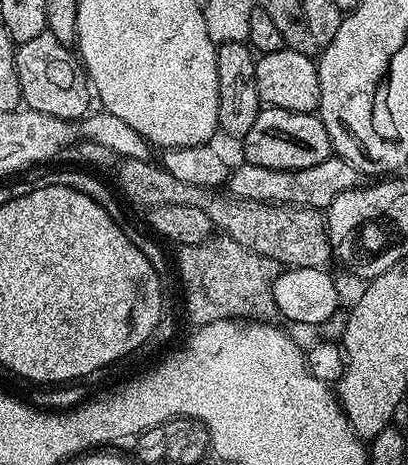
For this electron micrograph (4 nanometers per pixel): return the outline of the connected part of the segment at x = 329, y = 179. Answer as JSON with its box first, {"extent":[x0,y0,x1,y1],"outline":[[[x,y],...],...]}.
{"extent":[228,154,364,210],"outline":[[[331,154],[324,162],[319,162],[316,166],[308,166],[304,170],[268,170],[268,166],[256,166],[245,162],[239,164],[239,168],[235,167],[230,173],[228,181],[229,195],[236,199],[259,200],[266,204],[287,204],[325,210],[330,207],[332,201],[340,198],[340,194],[344,194],[344,190],[357,188],[364,180],[363,173],[352,162],[342,159],[337,154]]]}

